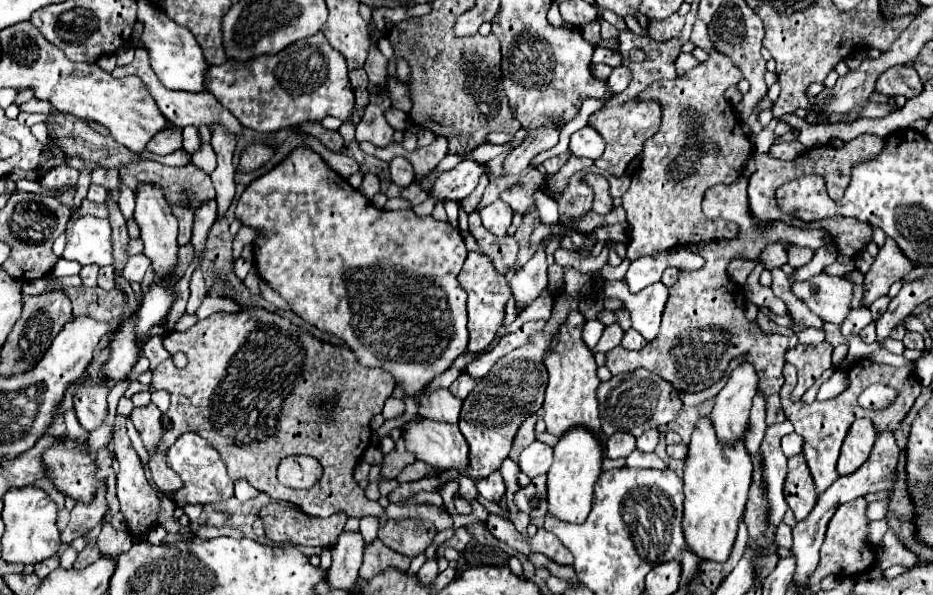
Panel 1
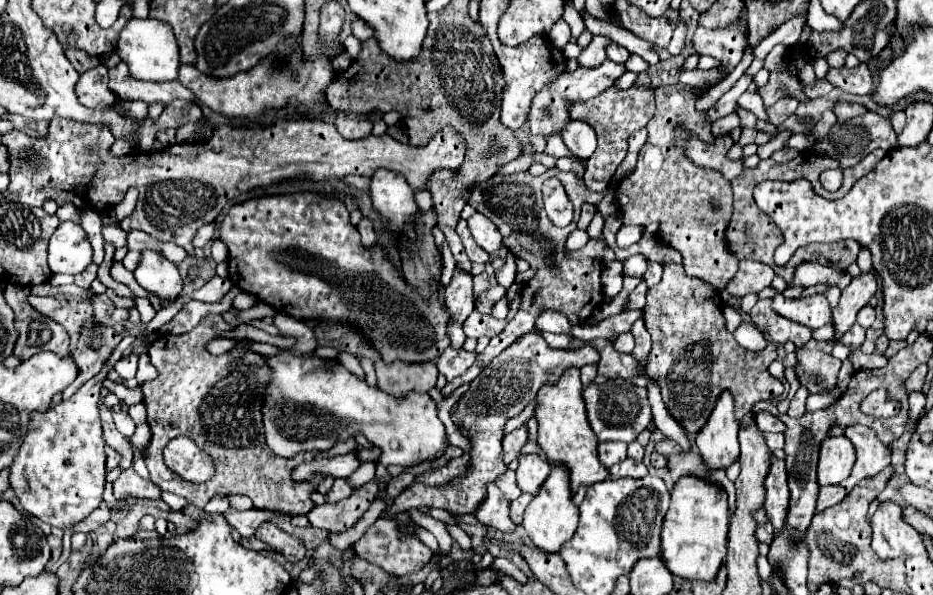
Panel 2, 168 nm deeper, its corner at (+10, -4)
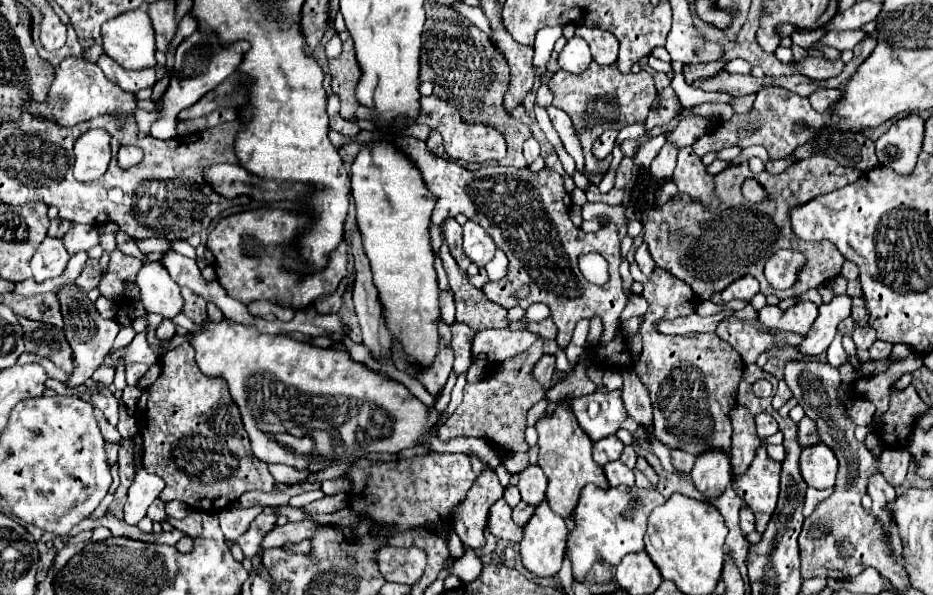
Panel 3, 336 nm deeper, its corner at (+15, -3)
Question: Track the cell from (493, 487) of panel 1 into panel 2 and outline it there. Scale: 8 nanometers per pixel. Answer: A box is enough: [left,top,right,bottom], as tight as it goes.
[475,485,515,533]

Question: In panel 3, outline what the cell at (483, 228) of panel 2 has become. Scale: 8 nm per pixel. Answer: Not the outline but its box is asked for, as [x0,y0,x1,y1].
[464,220,496,268]

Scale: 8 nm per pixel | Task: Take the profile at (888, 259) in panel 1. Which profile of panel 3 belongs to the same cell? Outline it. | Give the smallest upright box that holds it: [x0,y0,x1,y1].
[800,294,852,356]

